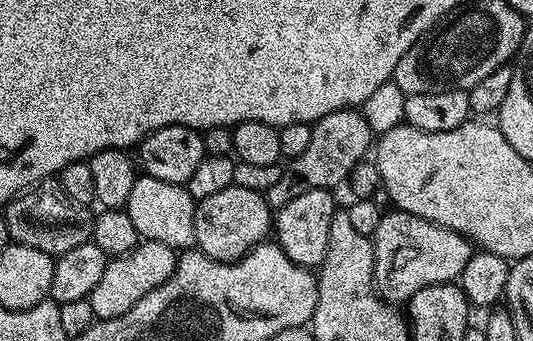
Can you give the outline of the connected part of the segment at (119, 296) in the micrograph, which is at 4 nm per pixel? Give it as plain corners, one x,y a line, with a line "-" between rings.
139,240
137,247
128,251
128,255
120,255
107,260
104,267
104,275
100,283
92,287
89,298
92,303
92,311
95,318
100,321
123,317
148,291
156,291
156,287
163,285
176,271
178,253
168,243
156,243
155,241

